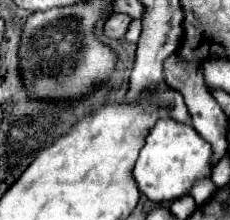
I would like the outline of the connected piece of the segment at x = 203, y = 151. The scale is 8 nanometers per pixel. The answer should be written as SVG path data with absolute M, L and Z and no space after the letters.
M161 117L155 127L149 131L145 147L141 149L135 163L135 179L143 195L147 195L155 203L169 203L179 197L191 195L191 189L201 179L211 179L213 163L211 145L195 133L191 125L179 123L171 117Z

